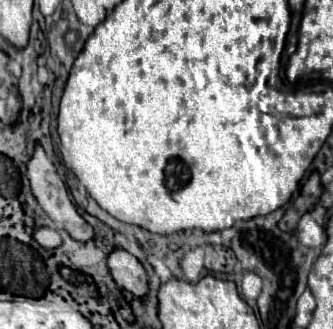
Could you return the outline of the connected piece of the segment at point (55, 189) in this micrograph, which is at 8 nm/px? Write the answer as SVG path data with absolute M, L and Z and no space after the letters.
M39 142L35 144L33 156L31 156L29 162L27 162L27 178L29 178L29 182L31 182L31 192L33 192L33 196L37 198L39 206L47 212L47 216L49 216L53 222L57 222L63 230L69 232L71 238L75 238L75 240L79 240L79 242L91 242L91 240L93 240L93 228L77 214L73 202L71 202L69 196L67 196L67 188L65 188L63 180L59 178L59 174L57 174L57 170L55 170L55 166L51 164L51 160L45 156L45 152L43 152L43 148L41 148Z

